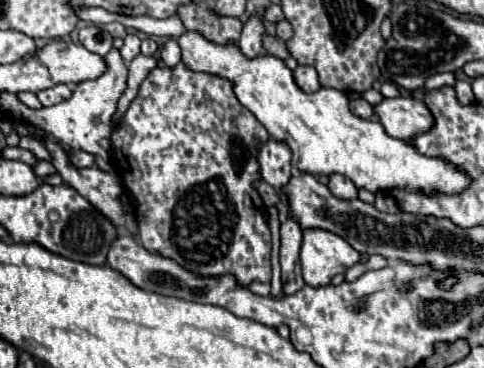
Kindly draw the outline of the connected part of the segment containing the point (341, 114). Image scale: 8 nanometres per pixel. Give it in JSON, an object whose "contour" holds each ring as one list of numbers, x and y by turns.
{"contour":[[186,30,182,36,178,36,178,46,182,50,182,64,186,64,194,72,206,72,220,78,226,78,232,82,234,94,268,130,268,134,276,140,284,140,292,150,292,166,296,166,302,172,310,174,344,174,354,182,356,188,366,188,370,192,382,192,392,186,406,188,406,190,424,190,424,192,446,192,446,194,458,194,468,186,468,178,464,172,456,170,452,164,444,162,442,158,426,158,422,156,412,144,406,140,390,138,380,122,362,120,354,116,348,110,348,96,334,88,320,88,314,94,304,94,298,84,294,82,292,70,272,54,260,54,256,58,246,58,236,42,226,42,226,46,218,46,216,42,210,42,198,32]]}

